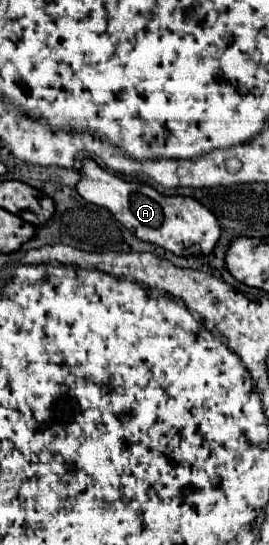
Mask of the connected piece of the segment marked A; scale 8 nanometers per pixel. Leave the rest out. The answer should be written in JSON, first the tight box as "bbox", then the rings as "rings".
{"bbox":[76,160,222,256],"rings":[[[84,160],[82,180],[76,190],[86,202],[108,208],[114,218],[140,240],[162,246],[176,256],[184,256],[184,250],[194,244],[200,244],[204,254],[212,254],[214,246],[222,236],[216,216],[194,198],[162,195],[147,184],[122,180],[116,174],[100,168],[94,160]]]}

